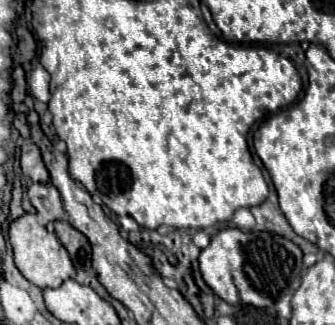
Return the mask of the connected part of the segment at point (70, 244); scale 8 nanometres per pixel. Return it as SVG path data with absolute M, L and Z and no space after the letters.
M65 220L55 222L55 234L61 240L61 244L67 248L67 252L79 272L79 278L83 278L85 272L91 268L91 244L89 244L87 236L81 234L79 230L75 230Z

